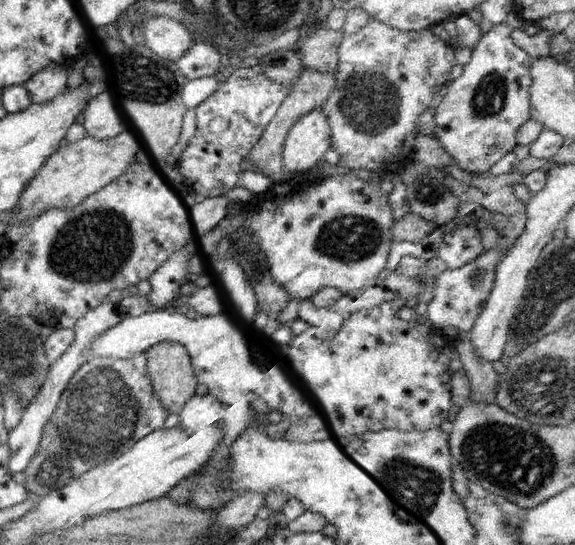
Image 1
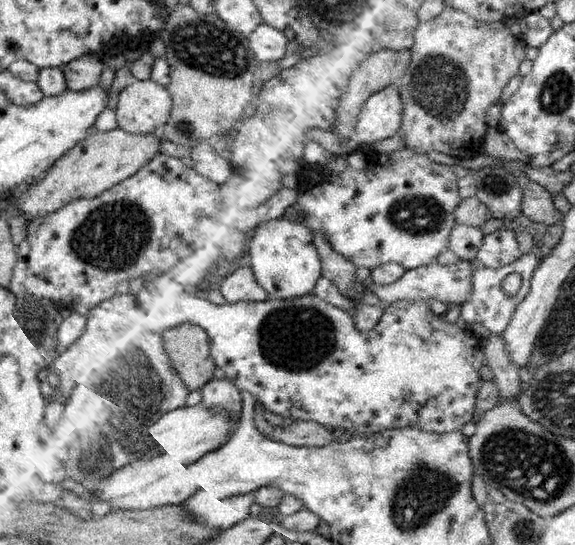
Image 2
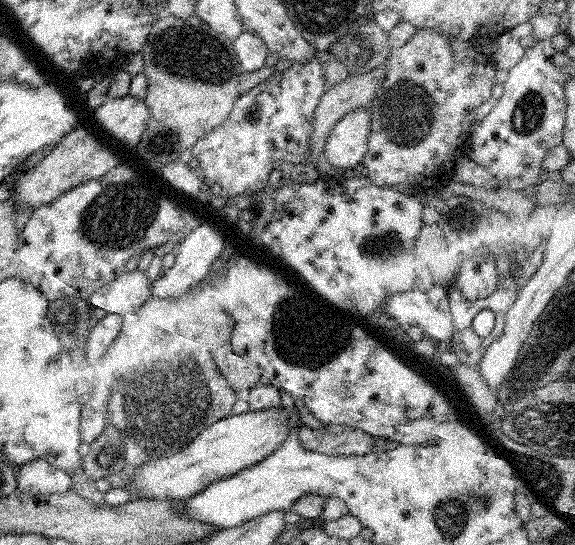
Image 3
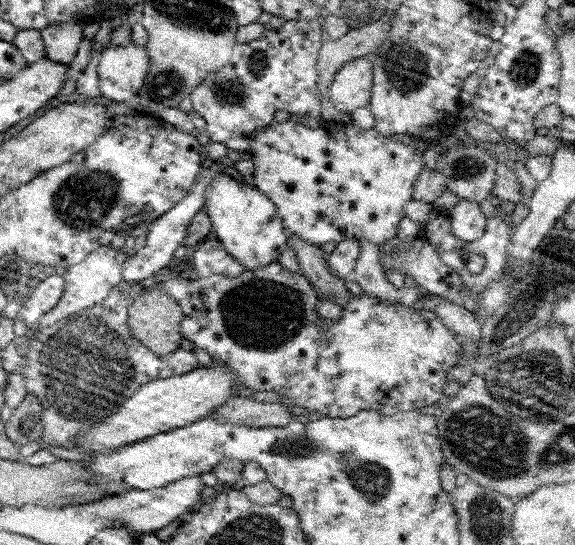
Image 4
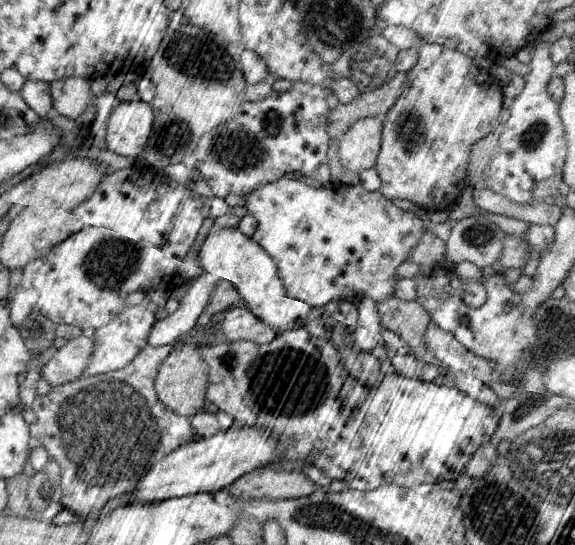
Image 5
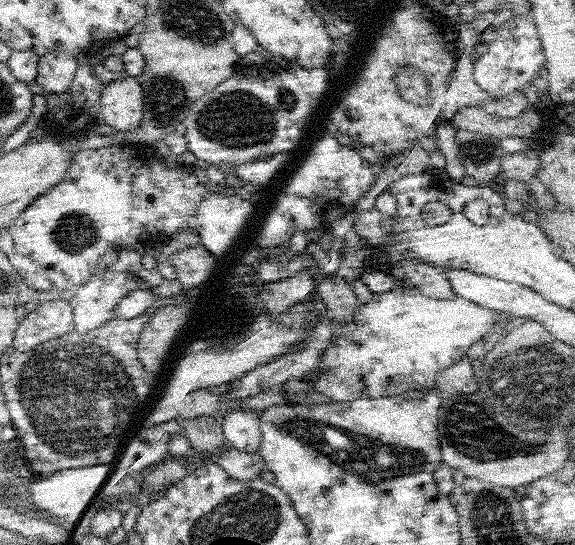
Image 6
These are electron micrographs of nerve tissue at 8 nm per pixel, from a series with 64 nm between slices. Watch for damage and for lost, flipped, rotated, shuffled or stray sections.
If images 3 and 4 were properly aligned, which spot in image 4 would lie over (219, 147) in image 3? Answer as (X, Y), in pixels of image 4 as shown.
(219, 96)

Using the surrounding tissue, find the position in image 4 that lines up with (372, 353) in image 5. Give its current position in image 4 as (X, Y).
(346, 282)

